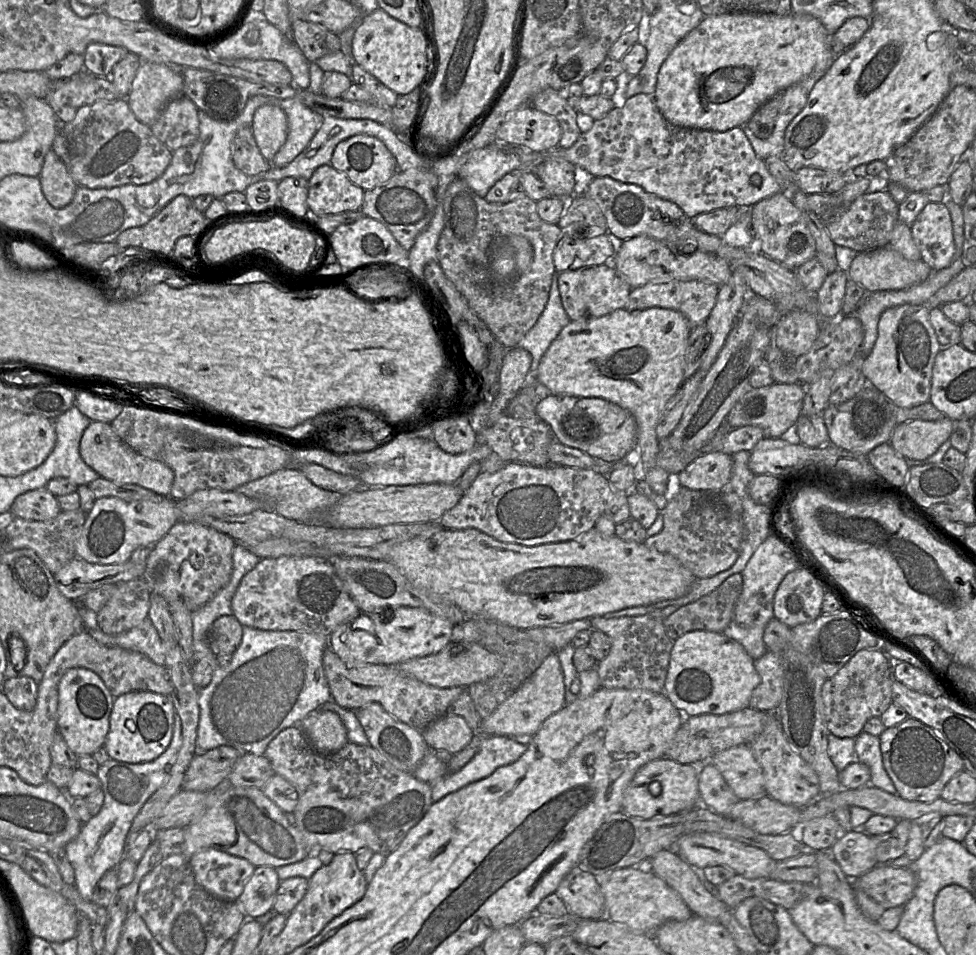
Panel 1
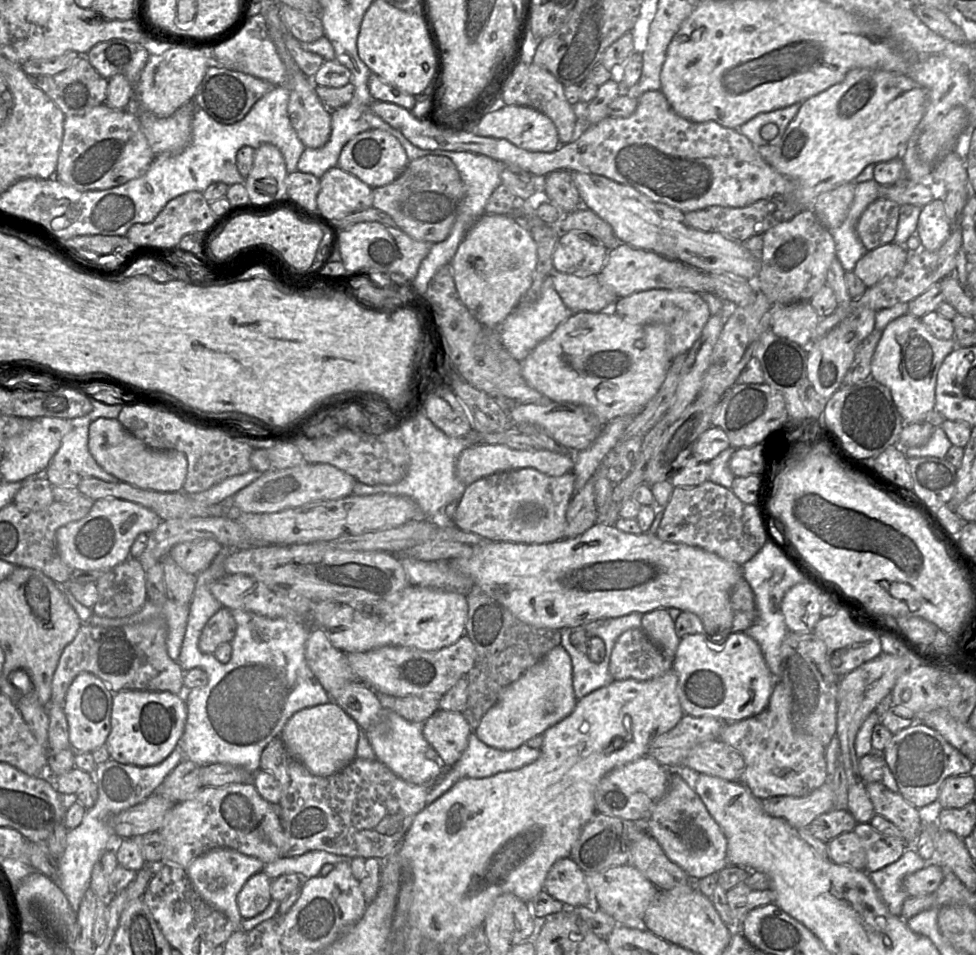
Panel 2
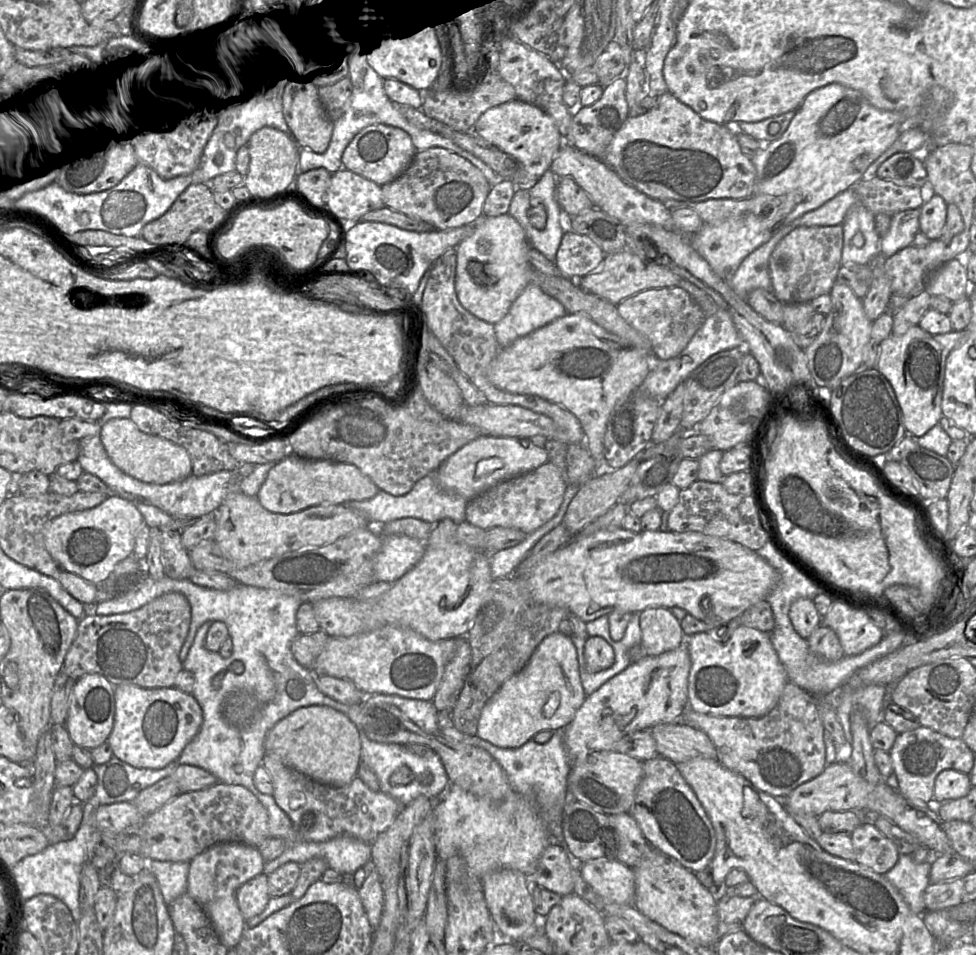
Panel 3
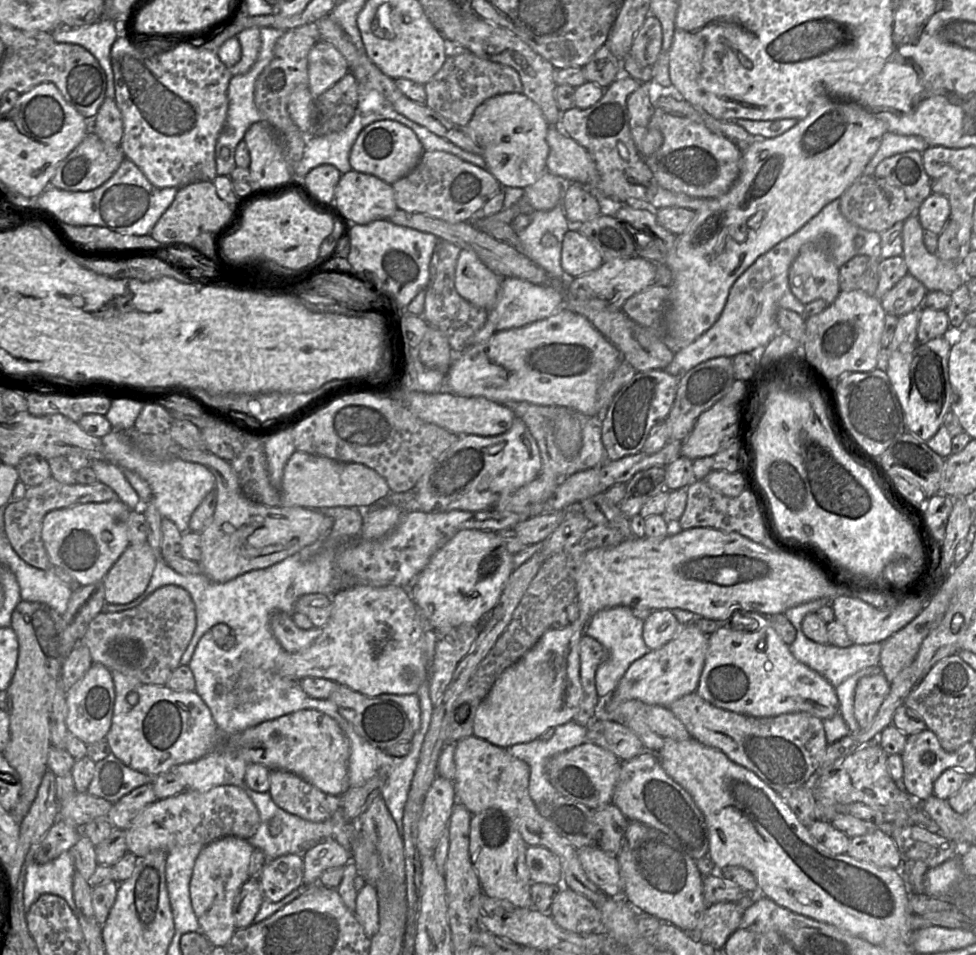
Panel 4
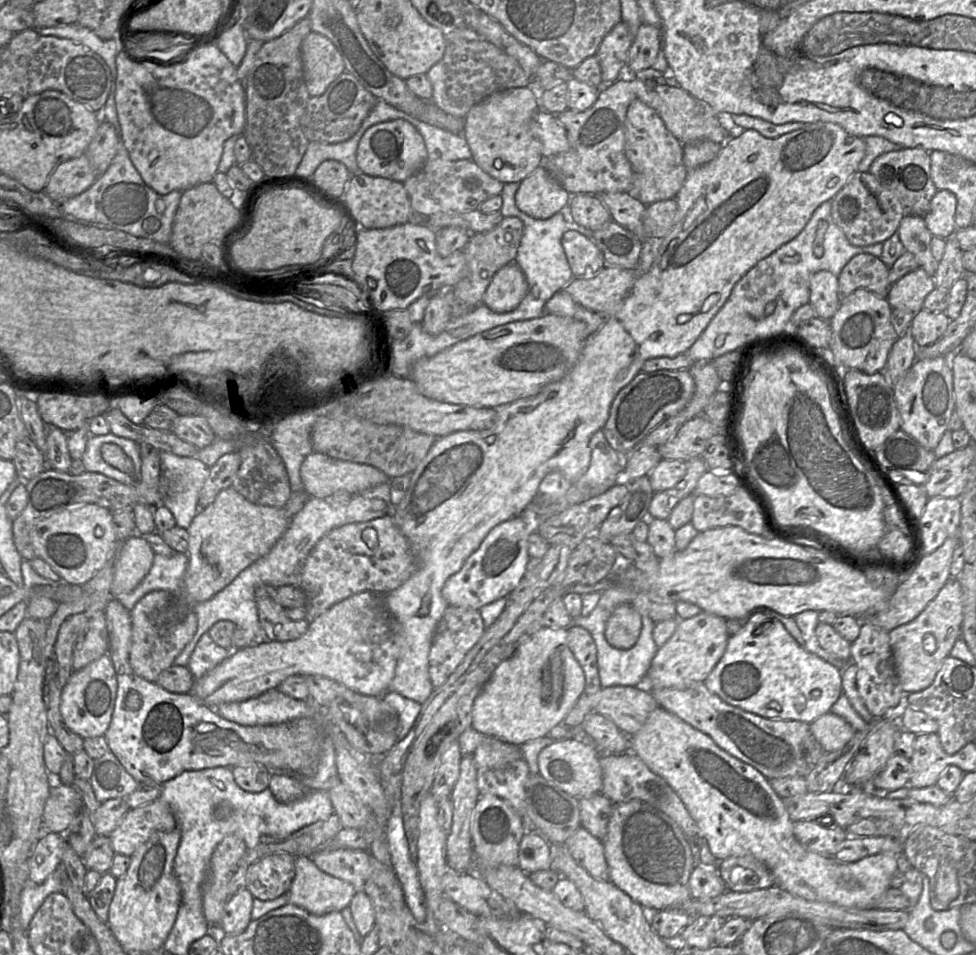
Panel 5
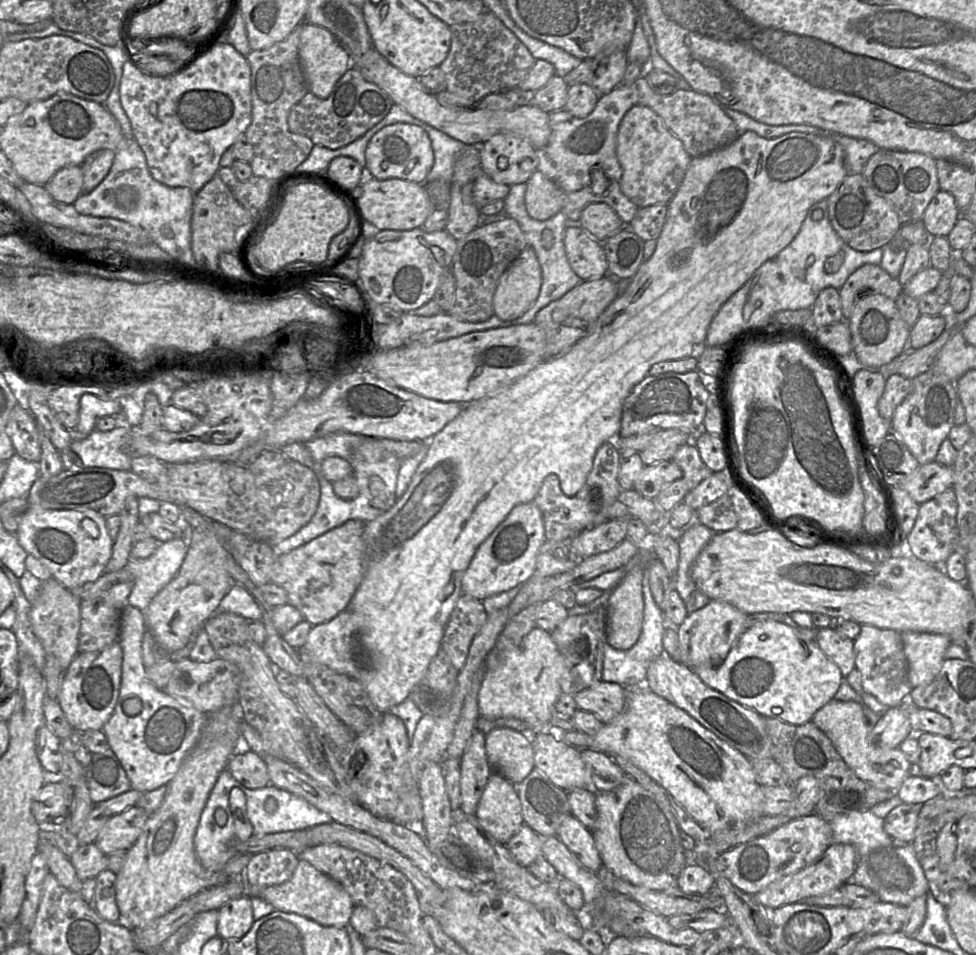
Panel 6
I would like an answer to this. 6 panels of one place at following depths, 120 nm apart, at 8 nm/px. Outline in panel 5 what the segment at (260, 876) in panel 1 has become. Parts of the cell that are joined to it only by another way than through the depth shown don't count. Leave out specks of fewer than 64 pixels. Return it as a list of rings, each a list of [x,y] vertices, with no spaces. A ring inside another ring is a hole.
[[[241,890],[228,900],[219,926],[221,935],[243,933],[252,921],[254,897],[248,890]]]

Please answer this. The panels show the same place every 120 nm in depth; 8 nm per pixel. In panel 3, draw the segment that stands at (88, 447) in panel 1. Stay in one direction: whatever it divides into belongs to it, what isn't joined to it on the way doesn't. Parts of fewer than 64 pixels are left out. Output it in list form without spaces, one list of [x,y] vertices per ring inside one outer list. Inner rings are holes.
[[[113,418],[101,426],[100,439],[112,463],[127,475],[146,483],[167,484],[192,474],[185,448],[164,438],[143,433],[129,418]]]

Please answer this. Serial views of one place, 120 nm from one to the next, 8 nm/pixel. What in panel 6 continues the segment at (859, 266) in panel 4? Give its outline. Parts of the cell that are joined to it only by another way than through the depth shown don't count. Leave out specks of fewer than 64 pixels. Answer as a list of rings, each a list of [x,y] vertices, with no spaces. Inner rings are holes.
[[[865,264],[859,267],[839,289],[844,320],[851,317],[854,304],[862,292],[879,293],[895,300],[902,293],[902,285],[880,265]]]

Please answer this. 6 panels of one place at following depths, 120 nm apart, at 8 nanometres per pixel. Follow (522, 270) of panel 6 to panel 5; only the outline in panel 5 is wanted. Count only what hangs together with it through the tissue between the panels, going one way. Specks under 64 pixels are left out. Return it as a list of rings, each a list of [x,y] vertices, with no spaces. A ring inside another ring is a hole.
[[[514,262],[507,264],[493,276],[483,297],[483,304],[496,313],[514,310],[529,290],[521,268]]]

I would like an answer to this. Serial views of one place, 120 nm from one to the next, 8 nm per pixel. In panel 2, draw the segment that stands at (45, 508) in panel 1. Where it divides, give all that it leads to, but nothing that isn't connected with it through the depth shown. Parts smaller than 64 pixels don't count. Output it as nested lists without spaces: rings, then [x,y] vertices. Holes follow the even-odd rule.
[[[44,474],[22,481],[24,484],[12,501],[20,510],[39,511],[54,501],[52,485]]]

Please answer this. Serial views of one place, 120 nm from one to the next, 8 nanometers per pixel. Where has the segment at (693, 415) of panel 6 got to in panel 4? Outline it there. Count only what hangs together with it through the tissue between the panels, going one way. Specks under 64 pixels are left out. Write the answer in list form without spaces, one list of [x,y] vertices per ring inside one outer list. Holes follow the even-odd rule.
[[[664,370],[636,372],[614,396],[602,416],[602,443],[610,461],[639,453],[654,425],[668,416],[675,400],[679,379]]]

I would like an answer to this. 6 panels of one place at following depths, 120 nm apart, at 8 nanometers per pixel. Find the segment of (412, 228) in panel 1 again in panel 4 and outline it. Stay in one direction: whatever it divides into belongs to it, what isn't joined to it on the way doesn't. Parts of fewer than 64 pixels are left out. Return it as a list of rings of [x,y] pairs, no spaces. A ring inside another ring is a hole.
[[[424,151],[415,168],[391,185],[398,209],[427,214],[450,223],[470,221],[474,217],[483,217],[481,208],[484,203],[504,188],[487,169],[468,163],[444,151]]]

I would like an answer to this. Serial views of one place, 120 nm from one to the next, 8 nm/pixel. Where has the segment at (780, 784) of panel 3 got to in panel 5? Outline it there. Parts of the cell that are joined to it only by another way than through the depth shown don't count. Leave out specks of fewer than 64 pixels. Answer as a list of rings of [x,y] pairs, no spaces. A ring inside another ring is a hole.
[[[702,682],[685,688],[654,688],[650,693],[660,707],[710,736],[721,749],[753,766],[768,780],[794,776],[806,778],[812,770],[803,758],[803,742],[812,735],[809,723],[769,719],[745,711],[723,701]]]

